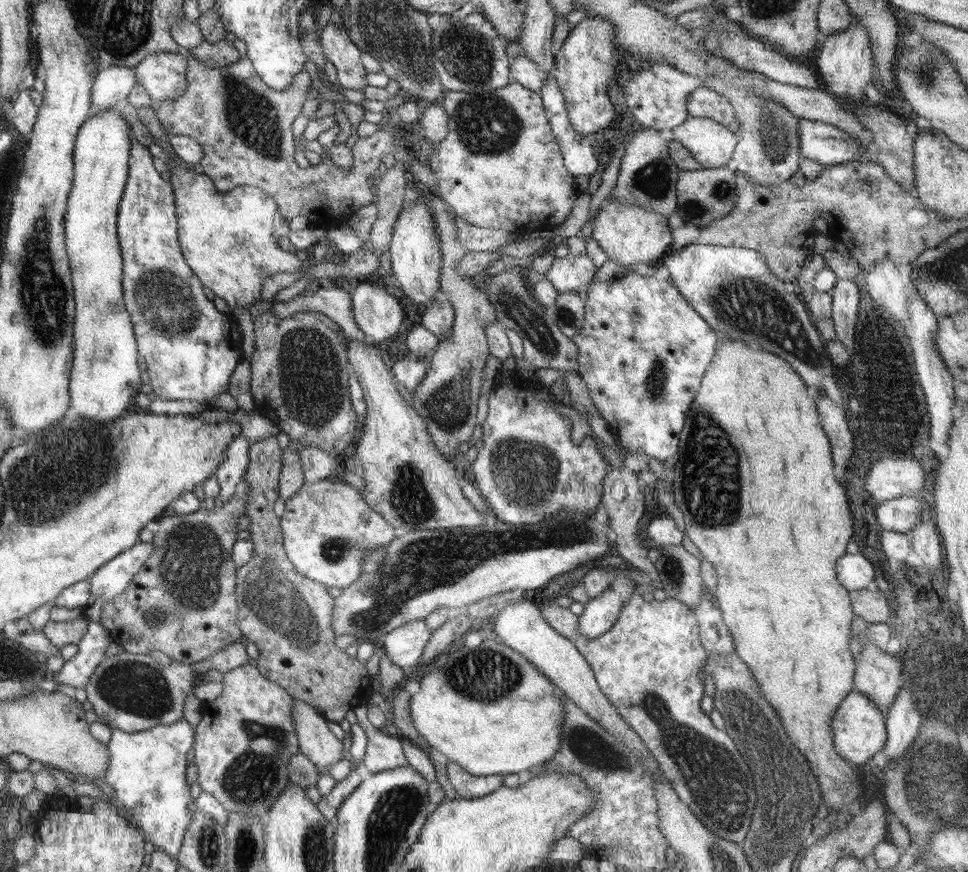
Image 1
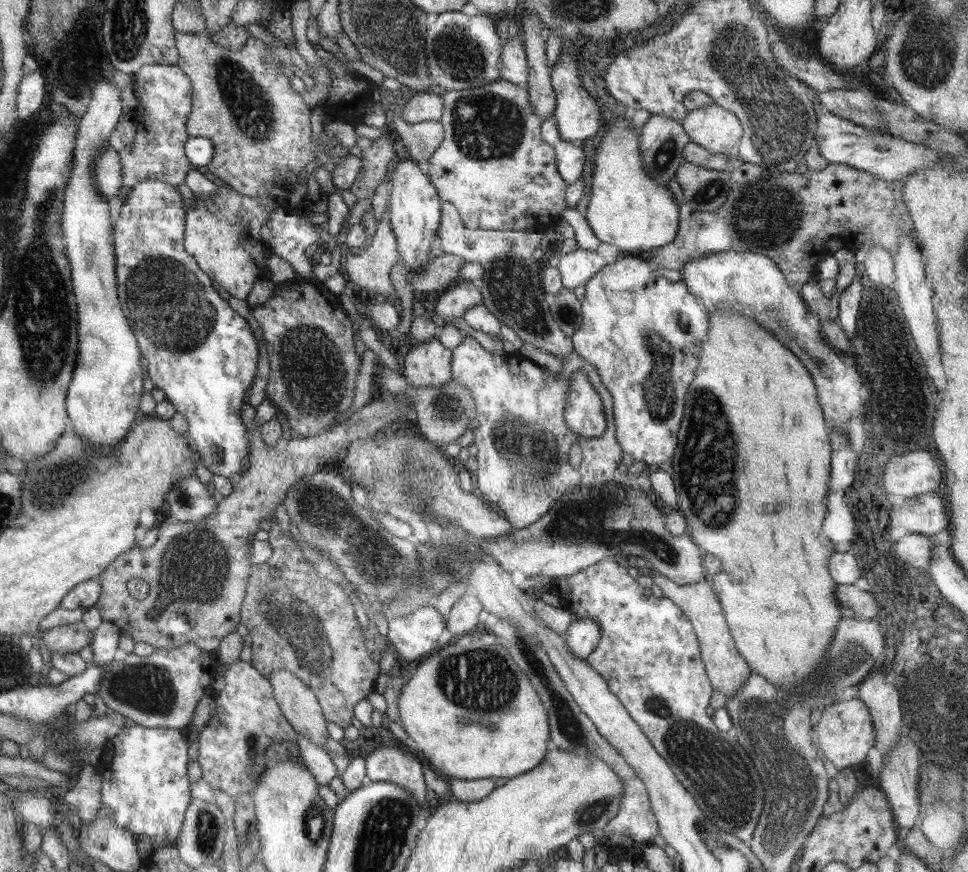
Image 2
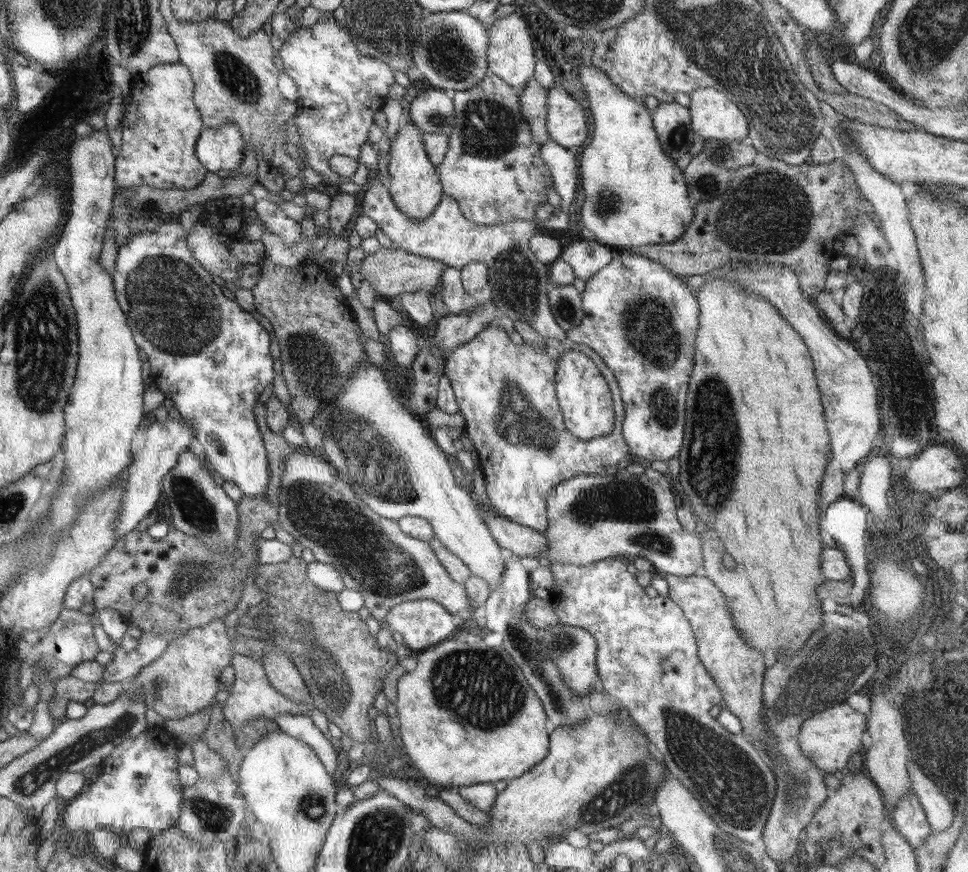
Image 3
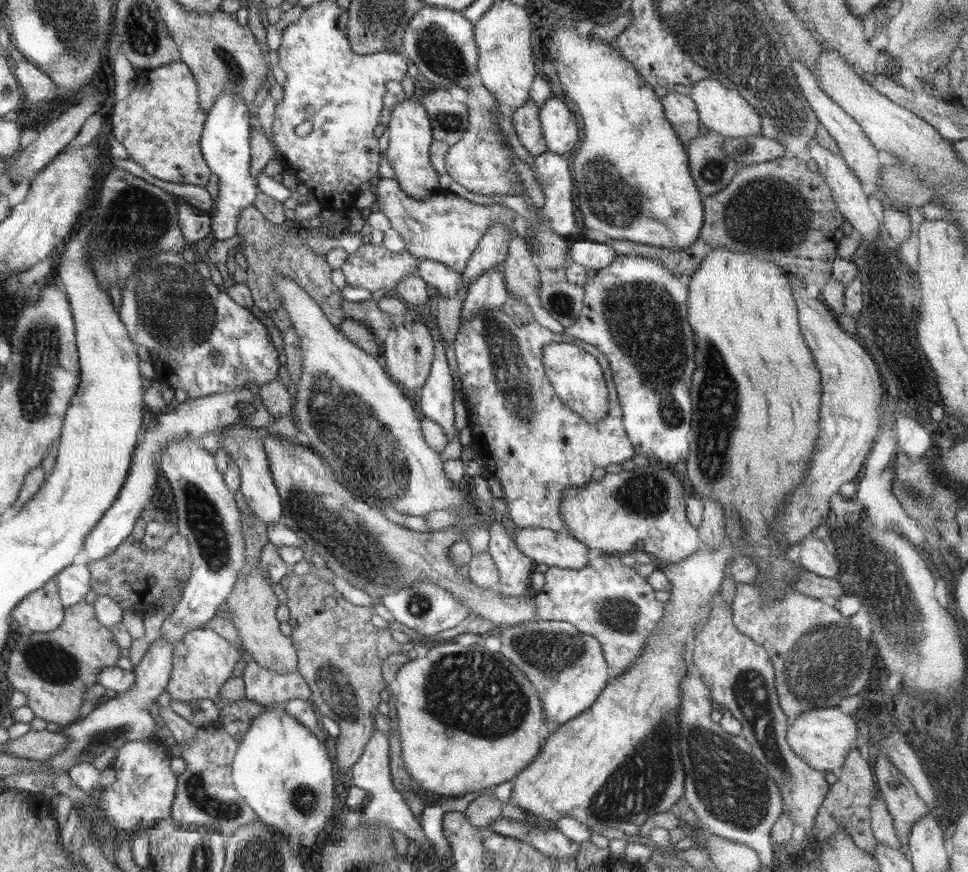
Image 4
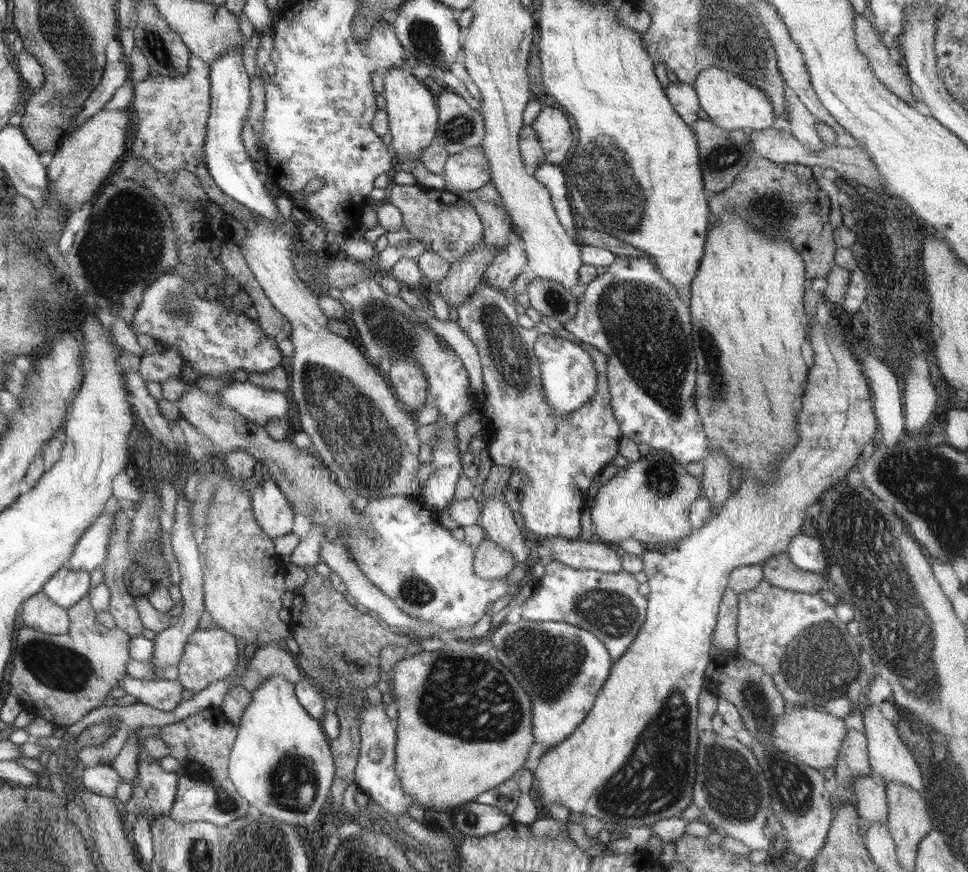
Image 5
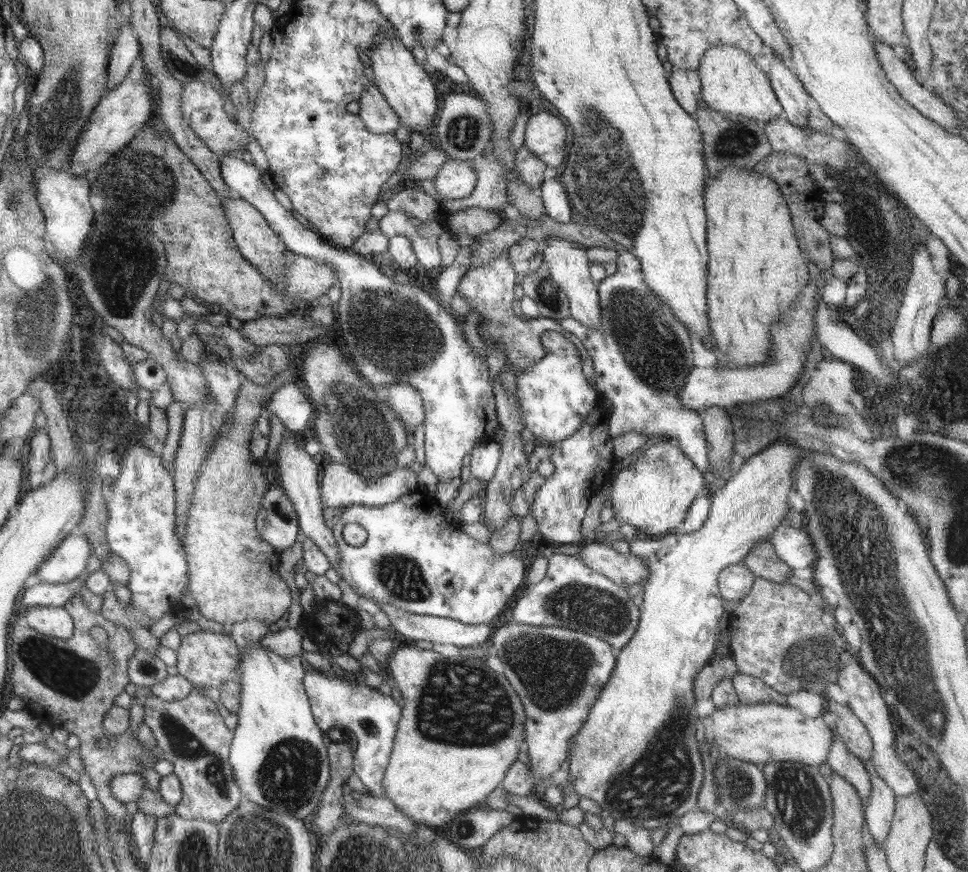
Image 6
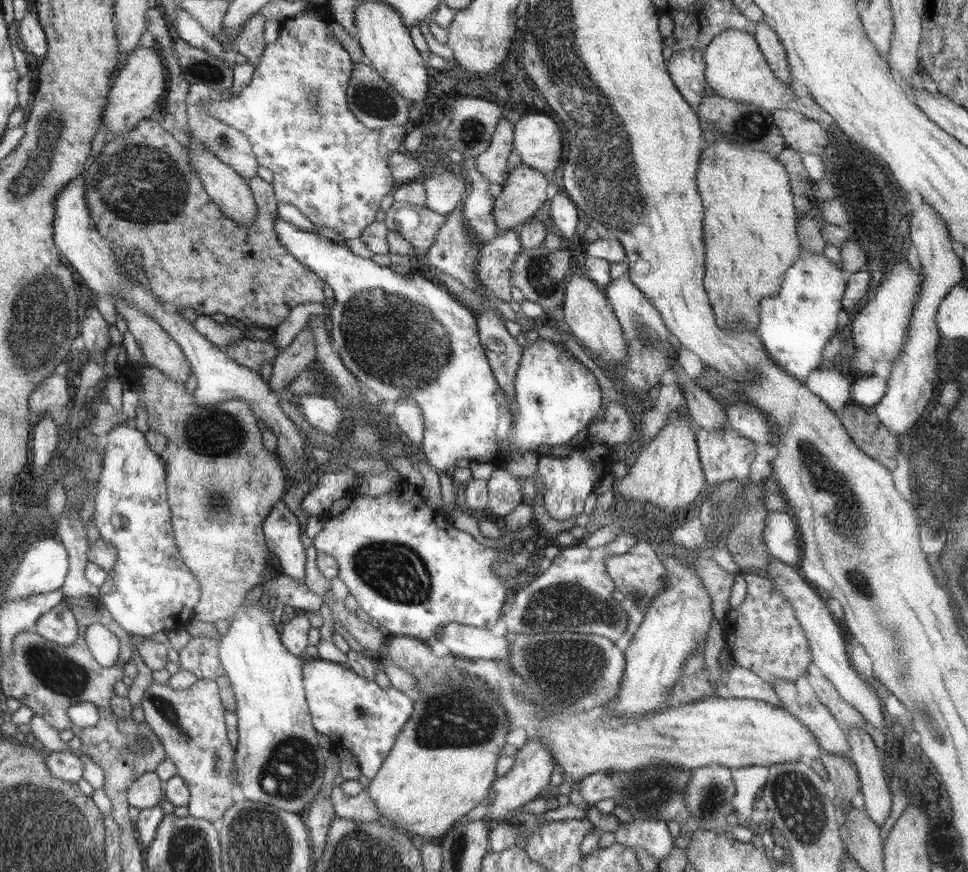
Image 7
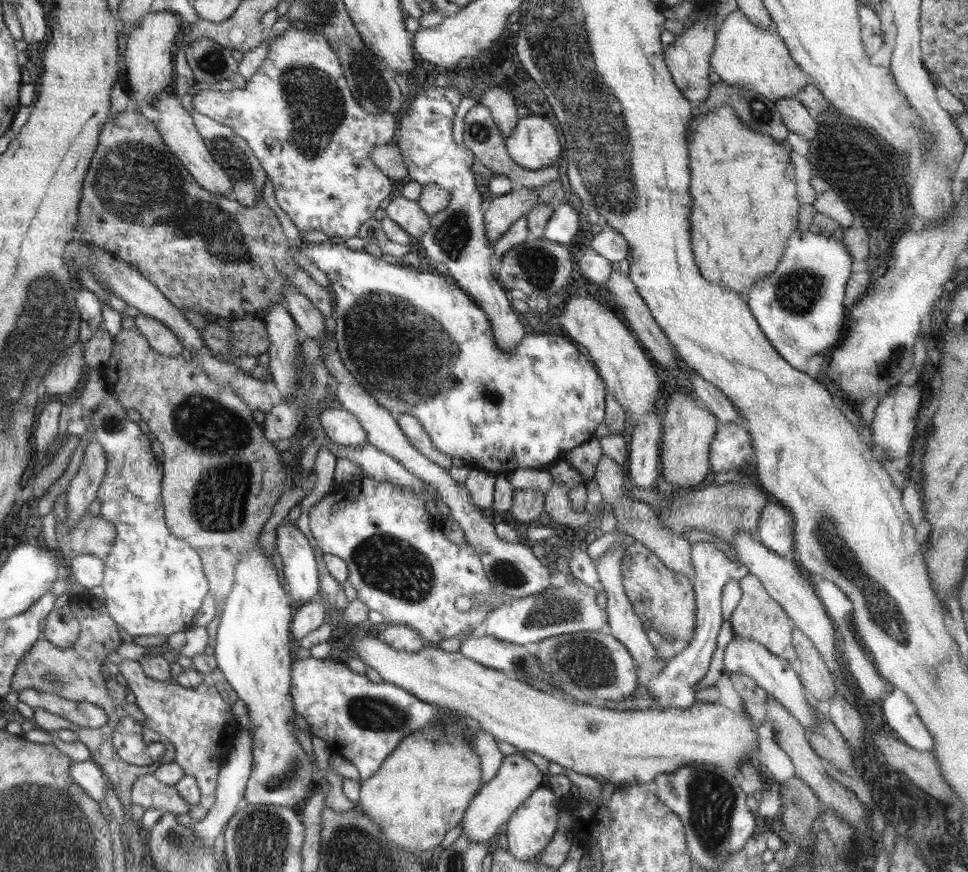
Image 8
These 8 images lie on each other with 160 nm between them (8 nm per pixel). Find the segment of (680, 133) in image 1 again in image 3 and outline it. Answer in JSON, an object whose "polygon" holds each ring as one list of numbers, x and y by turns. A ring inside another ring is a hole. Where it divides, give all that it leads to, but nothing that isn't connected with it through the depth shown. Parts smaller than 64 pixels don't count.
{"polygon":[[710,87,691,92,691,125,706,141,742,141,749,136,745,114,724,93]]}

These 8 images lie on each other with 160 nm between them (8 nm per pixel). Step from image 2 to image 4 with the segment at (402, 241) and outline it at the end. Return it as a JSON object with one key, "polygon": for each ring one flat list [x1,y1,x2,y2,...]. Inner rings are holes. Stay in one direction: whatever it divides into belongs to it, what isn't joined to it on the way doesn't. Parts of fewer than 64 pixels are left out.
{"polygon":[[405,95,399,98,399,103,392,109,390,123,385,134,388,136,389,146,383,152,394,168,394,176,401,185,401,189,409,194,410,198,424,200,441,191,441,174,433,166,429,158,429,149,435,140,433,138,432,119,422,103,414,96,406,99]]}

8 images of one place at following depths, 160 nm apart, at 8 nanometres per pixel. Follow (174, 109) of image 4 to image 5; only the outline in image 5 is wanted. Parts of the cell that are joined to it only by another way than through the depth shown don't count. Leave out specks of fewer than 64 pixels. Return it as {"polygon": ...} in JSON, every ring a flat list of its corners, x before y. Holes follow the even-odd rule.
{"polygon":[[192,56,188,74,162,76,151,73,143,82,134,83,133,89,133,121,129,125,130,131,134,131,134,140,130,144,130,152,163,174,182,169,196,174,203,162,206,130,209,129,209,114,212,112,210,67]]}

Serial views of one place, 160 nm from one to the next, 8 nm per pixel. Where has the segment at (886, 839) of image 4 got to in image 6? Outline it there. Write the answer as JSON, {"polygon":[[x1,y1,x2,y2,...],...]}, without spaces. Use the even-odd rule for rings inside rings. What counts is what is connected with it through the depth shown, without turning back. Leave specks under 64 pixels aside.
{"polygon":[[827,710,822,716,829,728,833,730,833,743,829,747,826,763,832,772,845,778,846,782,849,782,856,789,860,798,866,802,872,792,871,776,866,772,863,762,837,738,837,734,835,734,836,715]]}

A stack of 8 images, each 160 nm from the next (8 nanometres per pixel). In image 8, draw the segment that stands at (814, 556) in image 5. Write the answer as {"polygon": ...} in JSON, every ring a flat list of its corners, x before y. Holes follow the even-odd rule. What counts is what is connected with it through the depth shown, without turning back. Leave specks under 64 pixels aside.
{"polygon":[[771,499,757,523,756,538,763,546,782,558,794,557,794,518,786,508]]}

